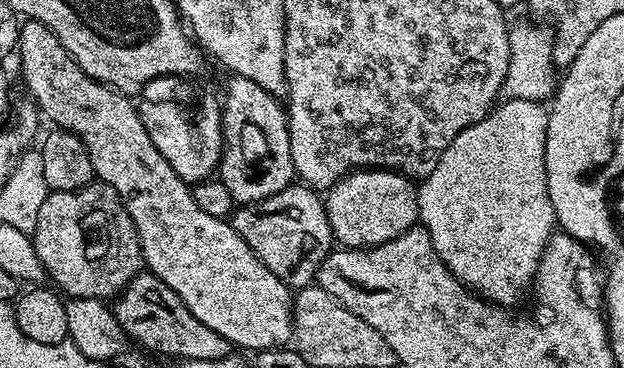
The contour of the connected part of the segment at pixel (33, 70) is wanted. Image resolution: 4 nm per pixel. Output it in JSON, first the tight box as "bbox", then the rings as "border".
{"bbox":[18,19,293,350],"border":[[[25,19],[20,26],[20,43],[18,45],[18,57],[20,56],[20,72],[24,75],[24,82],[28,86],[28,93],[34,101],[37,108],[45,117],[48,116],[53,120],[57,129],[65,132],[72,132],[86,146],[86,150],[90,154],[90,162],[92,163],[92,171],[103,183],[114,186],[114,190],[118,190],[118,194],[122,198],[122,202],[126,206],[126,210],[130,214],[130,218],[134,222],[134,226],[138,230],[138,238],[140,245],[144,251],[144,262],[147,271],[153,272],[162,282],[166,282],[166,286],[170,286],[170,290],[174,290],[174,294],[178,294],[178,298],[182,298],[182,302],[187,306],[194,318],[198,318],[198,322],[202,322],[204,326],[210,326],[210,330],[214,330],[214,334],[222,334],[228,340],[229,345],[240,348],[252,348],[251,350],[259,350],[261,348],[283,348],[293,339],[292,334],[292,298],[293,293],[288,285],[283,284],[277,276],[270,274],[270,270],[266,270],[266,266],[262,266],[262,262],[254,254],[254,250],[250,250],[250,246],[246,246],[246,242],[242,242],[239,234],[232,229],[231,223],[227,219],[219,220],[214,218],[214,214],[206,214],[199,208],[198,202],[194,202],[192,190],[189,185],[185,184],[182,178],[178,178],[178,174],[174,174],[174,170],[170,166],[170,162],[166,162],[166,158],[162,158],[162,154],[158,154],[158,146],[154,146],[154,142],[150,142],[150,134],[146,134],[146,126],[142,126],[142,118],[135,103],[131,104],[129,97],[123,92],[117,92],[115,88],[109,88],[101,80],[90,78],[82,70],[82,66],[78,66],[78,62],[74,62],[74,58],[66,50],[66,46],[62,46],[58,42],[56,35],[49,30],[47,26],[40,20]]]}

